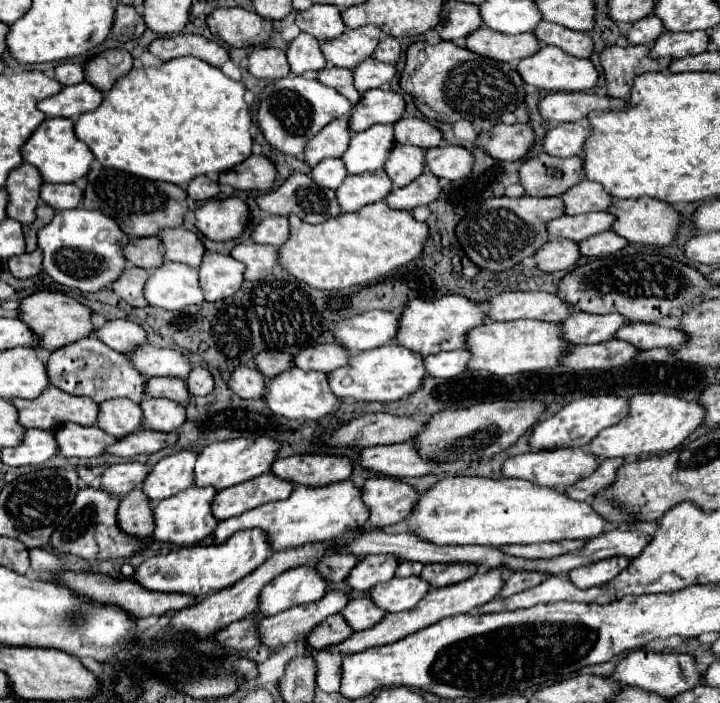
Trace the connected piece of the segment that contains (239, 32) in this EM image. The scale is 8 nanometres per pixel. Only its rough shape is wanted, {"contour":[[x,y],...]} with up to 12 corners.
{"contour":[[217,9],[207,19],[233,47],[271,39],[273,21],[255,11]]}

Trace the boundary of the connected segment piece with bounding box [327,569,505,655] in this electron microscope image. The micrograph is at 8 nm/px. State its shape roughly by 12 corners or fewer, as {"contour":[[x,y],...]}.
{"contour":[[505,569],[431,589],[415,609],[387,613],[333,653],[395,643],[499,595]]}

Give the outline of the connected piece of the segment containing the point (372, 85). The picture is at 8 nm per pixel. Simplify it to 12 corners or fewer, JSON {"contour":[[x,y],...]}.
{"contour":[[367,59],[353,69],[355,89],[387,85],[395,65]]}

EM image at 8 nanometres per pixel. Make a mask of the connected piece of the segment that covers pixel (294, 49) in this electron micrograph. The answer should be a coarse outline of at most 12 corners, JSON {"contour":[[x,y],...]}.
{"contour":[[307,33],[289,43],[287,59],[295,75],[321,71],[327,59],[321,43]]}

